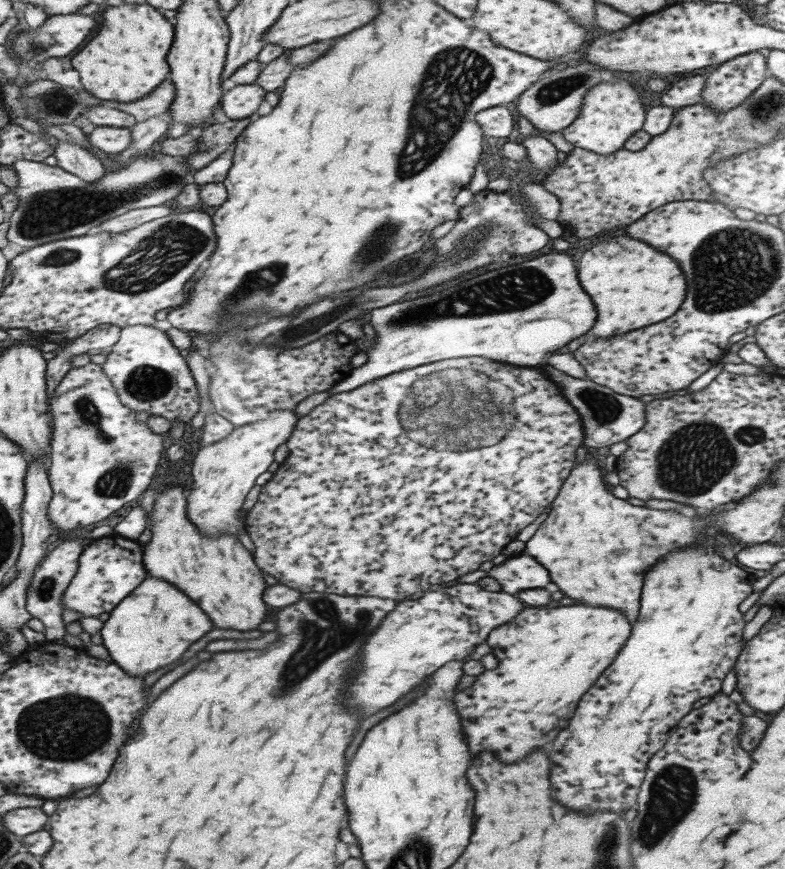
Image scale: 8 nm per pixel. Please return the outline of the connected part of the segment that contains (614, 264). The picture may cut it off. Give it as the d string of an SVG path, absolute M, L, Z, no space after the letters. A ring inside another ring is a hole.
M619 236L615 244L621 246L621 252L615 256L605 256L601 252L601 246L593 246L579 260L577 280L589 294L597 316L589 332L567 344L571 352L575 352L587 338L611 338L661 322L677 312L685 298L683 274L681 270L677 270L669 256L625 236Z

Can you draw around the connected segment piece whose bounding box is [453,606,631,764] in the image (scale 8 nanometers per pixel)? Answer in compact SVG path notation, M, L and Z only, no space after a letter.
M559 606L559 608L523 608L513 620L493 628L485 640L485 644L491 648L489 654L493 654L497 658L497 666L495 670L483 670L477 678L471 678L471 680L465 680L465 682L473 682L471 686L463 688L461 692L457 692L453 696L453 704L455 704L455 710L459 714L459 722L461 722L461 728L465 730L465 744L467 744L467 750L471 754L471 758L479 752L491 752L493 756L497 756L499 762L503 764L513 764L517 760L521 760L525 754L533 752L535 748L541 748L545 746L547 742L551 742L559 730L563 730L569 722L569 718L573 716L573 710L575 710L575 702L581 698L581 694L593 684L593 680L609 666L609 662L613 660L613 656L617 654L617 650L623 646L625 638L629 636L629 630L631 626L625 622L623 614L619 612L613 612L613 610L605 610L605 608L585 608L585 606Z

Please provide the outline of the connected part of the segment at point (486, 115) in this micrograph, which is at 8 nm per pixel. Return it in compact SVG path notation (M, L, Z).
M493 106L477 112L475 122L479 124L483 138L507 138L515 128L515 118L505 106Z

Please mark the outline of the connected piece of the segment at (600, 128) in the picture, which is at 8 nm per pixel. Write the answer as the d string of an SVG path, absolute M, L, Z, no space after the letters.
M617 78L605 84L593 86L593 90L585 94L579 116L573 120L573 124L561 130L563 140L567 144L573 144L573 148L577 150L585 150L597 156L609 156L625 148L625 142L633 138L633 134L643 130L647 108L649 108L645 100L639 102L637 94L643 94L643 90L635 90L627 82L617 80Z

